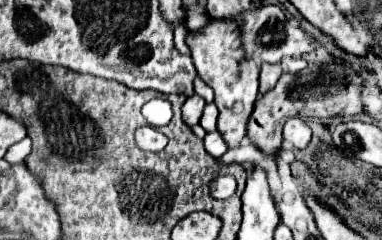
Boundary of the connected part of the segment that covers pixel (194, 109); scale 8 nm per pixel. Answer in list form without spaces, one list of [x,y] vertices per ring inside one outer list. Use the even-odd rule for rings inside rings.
[[[192,94],[184,104],[182,104],[182,120],[188,126],[194,126],[200,122],[202,118],[202,110],[204,110],[204,98],[200,98],[198,94]]]

